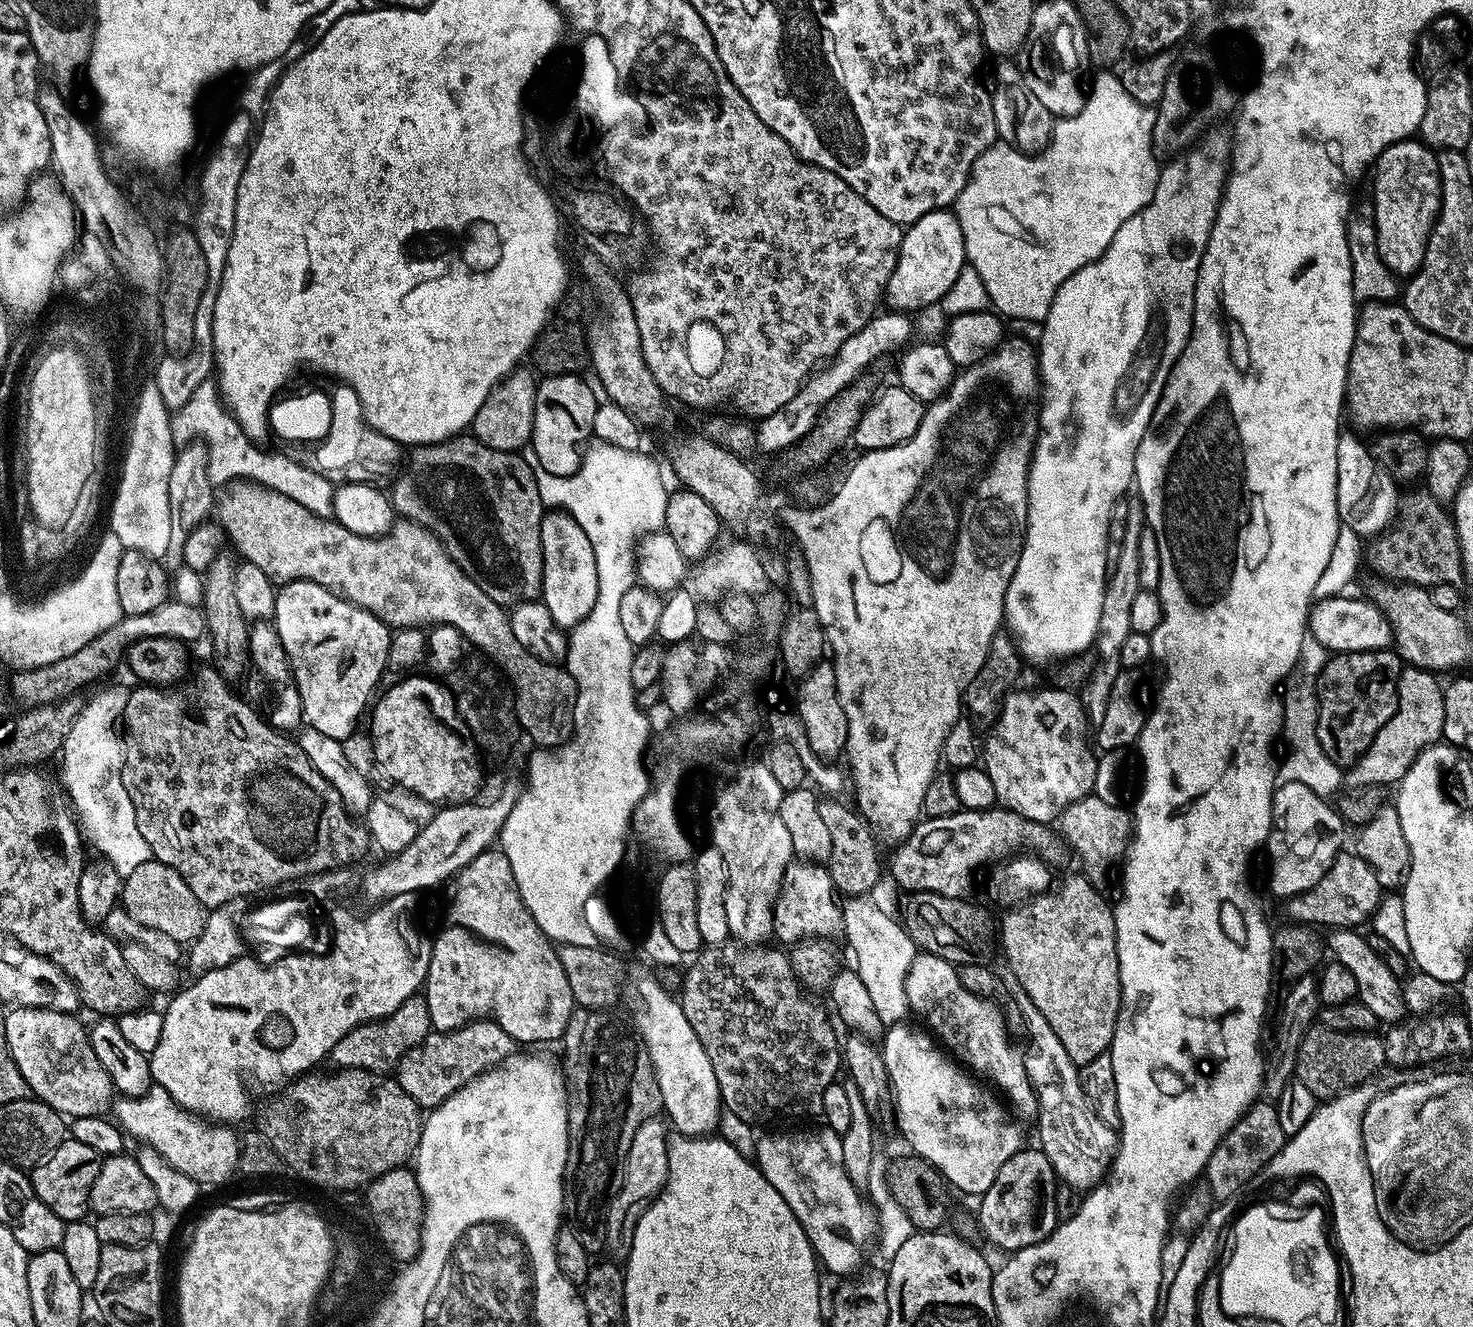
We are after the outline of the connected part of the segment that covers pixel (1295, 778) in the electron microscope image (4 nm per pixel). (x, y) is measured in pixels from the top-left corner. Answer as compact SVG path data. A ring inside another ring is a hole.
M1305 638L1302 642L1300 660L1288 673L1282 684L1284 701L1283 743L1288 743L1288 757L1278 764L1278 776L1283 782L1302 782L1302 786L1310 786L1314 794L1332 798L1341 791L1342 769L1340 765L1328 757L1322 750L1322 742L1318 742L1318 718L1320 717L1320 697L1316 691L1316 682L1320 679L1320 671L1326 666L1330 653L1317 640Z

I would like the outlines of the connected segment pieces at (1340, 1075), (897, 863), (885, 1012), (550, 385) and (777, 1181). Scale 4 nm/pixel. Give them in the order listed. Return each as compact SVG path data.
M1312 1026L1297 1050L1294 1076L1302 1082L1302 1086L1306 1086L1306 1090L1310 1090L1310 1094L1316 1096L1317 1101L1328 1102L1339 1092L1348 1092L1355 1084L1370 1079L1385 1064L1384 1041L1379 1035Z
M1003 806L985 810L963 809L945 818L927 817L917 823L911 835L897 848L899 849L892 860L892 874L900 887L908 890L907 892L930 892L963 899L970 894L968 892L972 888L976 872L986 864L993 865L1023 850L1041 856L1050 864L1062 861L1065 854L1068 854L1064 840L1049 825L1034 822Z
M868 896L847 897L843 901L842 907L844 909L844 936L846 941L848 940L849 946L856 951L854 969L861 976L863 985L866 986L874 1001L874 1009L878 1012L878 1017L888 1026L901 1023L907 1017L904 1015L909 1015L910 1012L906 998L906 974L918 954L917 944L897 917L895 920L890 913L883 912Z
M580 374L545 375L536 386L536 405L534 406L534 426L530 448L536 451L542 467L548 471L549 477L572 476L580 468L582 449L589 443L593 435L595 412L598 398L592 388Z
M827 1126L801 1132L772 1132L757 1139L755 1163L761 1174L786 1198L790 1210L806 1230L816 1259L825 1269L844 1276L864 1260L868 1239L878 1232L878 1221L862 1192L847 1177L841 1133Z

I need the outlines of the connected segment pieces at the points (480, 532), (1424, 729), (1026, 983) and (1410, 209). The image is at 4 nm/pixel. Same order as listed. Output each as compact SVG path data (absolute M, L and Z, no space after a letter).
M471 434L440 440L437 444L425 444L413 452L416 453L410 460L407 459L391 485L393 509L401 517L435 530L444 547L456 560L465 566L470 565L470 568L472 563L471 571L500 604L515 606L526 600L540 600L544 591L544 554L540 527L546 501L542 495L542 484L536 481L523 455L520 452L496 450Z
M1411 666L1401 667L1400 677L1398 678L1398 706L1394 710L1390 722L1386 722L1386 726L1382 726L1382 730L1378 730L1378 734L1374 734L1370 746L1360 755L1359 760L1357 760L1351 768L1347 769L1346 780L1349 785L1383 784L1385 786L1392 786L1395 780L1398 780L1398 782L1403 781L1406 770L1410 770L1413 762L1417 760L1431 744L1437 743L1437 741L1443 737L1444 689L1441 681L1438 682L1436 680L1439 679L1424 668L1414 668Z
M1083 874L1072 876L1060 889L1045 890L1039 896L1005 911L1004 921L998 924L998 944L1004 947L1008 968L1017 980L1019 991L1025 992L1042 1010L1042 1018L1050 1022L1058 1042L1066 1046L1066 1054L1077 1066L1094 1062L1098 1054L1112 1046L1114 1030L1120 1013L1120 971L1116 949L1116 913L1113 905Z
M1416 138L1399 140L1381 154L1374 165L1376 185L1372 188L1372 208L1376 211L1374 225L1376 228L1376 242L1378 254L1397 277L1411 278L1422 266L1428 239L1432 228L1436 225L1436 215L1440 213L1440 198L1442 195L1442 177L1440 161L1437 153L1427 144Z

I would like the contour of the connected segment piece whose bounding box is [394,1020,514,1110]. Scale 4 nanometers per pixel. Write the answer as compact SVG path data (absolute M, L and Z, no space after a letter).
M474 1020L452 1032L429 1032L422 1043L401 1058L394 1069L394 1076L422 1109L431 1110L471 1080L502 1063L513 1052L514 1041L500 1024L492 1020Z

